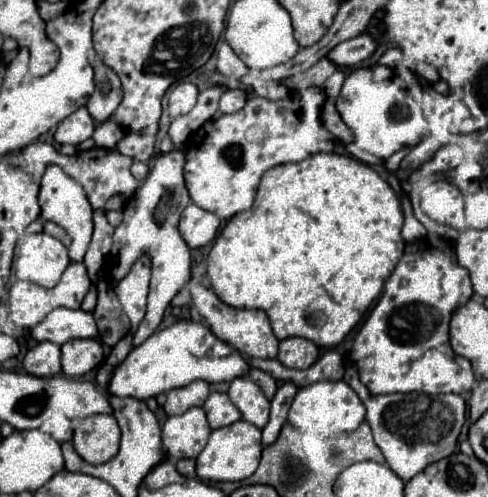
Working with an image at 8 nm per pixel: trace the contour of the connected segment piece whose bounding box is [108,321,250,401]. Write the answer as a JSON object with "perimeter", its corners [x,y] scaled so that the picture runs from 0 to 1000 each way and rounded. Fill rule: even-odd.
{"perimeter":[[[365,646],[332,666],[320,666],[291,694],[270,698],[262,718],[230,746],[230,763],[221,771],[221,791],[230,799],[275,799],[299,807],[328,791],[381,779],[385,771],[414,763],[426,771],[475,767],[484,759],[500,759],[512,746],[512,734],[496,722],[488,706],[459,718],[467,694],[439,678],[439,670],[414,650]],[[426,686],[447,686],[434,706],[426,702]],[[455,698],[455,706],[447,706]]]}

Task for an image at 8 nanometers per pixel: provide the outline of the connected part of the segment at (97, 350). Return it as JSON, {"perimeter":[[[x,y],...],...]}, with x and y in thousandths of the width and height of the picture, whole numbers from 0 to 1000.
{"perimeter":[[[148,682],[127,694],[127,751],[139,759],[164,759],[213,726],[213,698],[197,682]]]}

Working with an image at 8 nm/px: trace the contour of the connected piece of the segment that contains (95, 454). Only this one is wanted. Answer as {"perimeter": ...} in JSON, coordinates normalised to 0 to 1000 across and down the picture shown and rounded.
{"perimeter":[[[189,835],[152,867],[156,911],[189,932],[205,936],[225,928],[246,899],[246,859],[230,835]]]}

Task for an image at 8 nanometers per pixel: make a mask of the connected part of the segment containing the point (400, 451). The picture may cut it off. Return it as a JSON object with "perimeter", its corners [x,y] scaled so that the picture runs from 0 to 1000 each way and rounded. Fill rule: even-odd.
{"perimeter":[[[713,738],[705,767],[730,787],[750,819],[750,847],[762,859],[766,887],[791,920],[795,940],[828,968],[869,948],[881,932],[922,920],[934,907],[939,875],[955,847],[955,807],[943,795],[869,795],[869,791],[803,791],[766,795],[734,763],[725,738]],[[902,903],[902,920],[898,920]]]}

